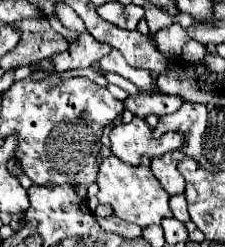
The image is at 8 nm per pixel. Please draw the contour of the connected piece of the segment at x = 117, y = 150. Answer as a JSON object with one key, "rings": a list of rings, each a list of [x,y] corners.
{"rings":[[[133,116],[129,124],[119,124],[111,130],[111,152],[121,162],[137,166],[141,156],[159,158],[169,150],[177,150],[183,144],[183,136],[177,132],[163,134],[163,140],[151,136],[151,128],[141,116]]]}

